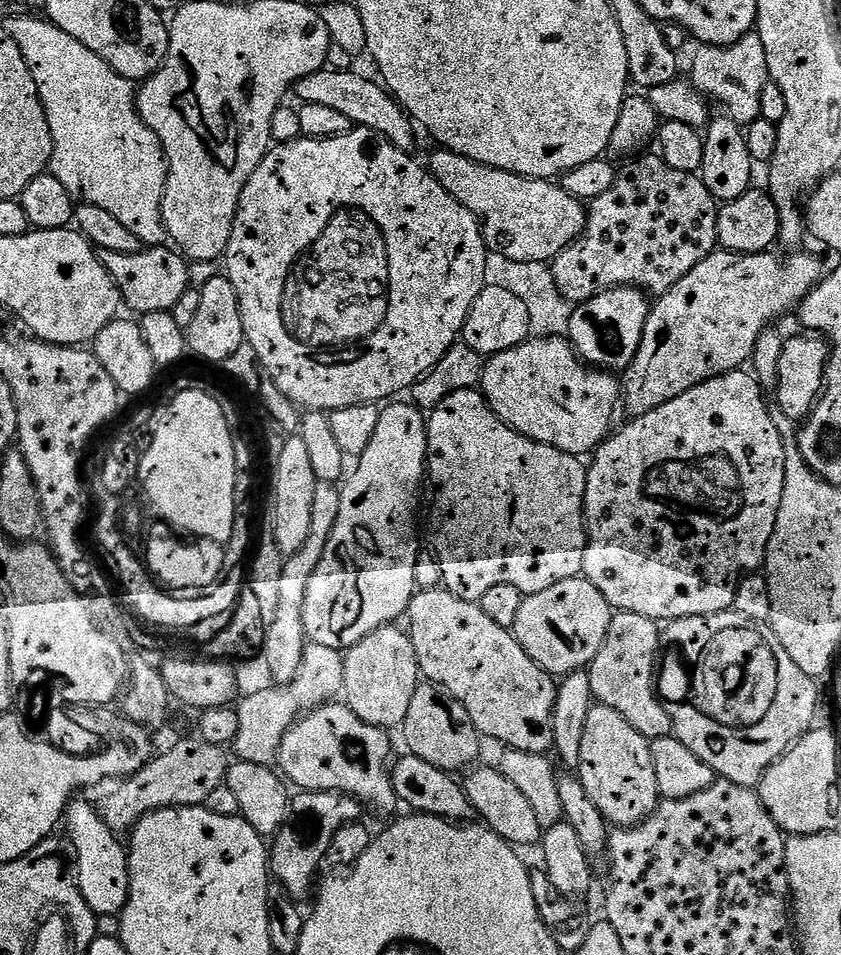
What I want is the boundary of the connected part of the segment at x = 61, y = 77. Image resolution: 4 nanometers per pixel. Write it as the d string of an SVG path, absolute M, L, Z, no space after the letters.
M21 14L5 19L2 26L8 31L10 38L14 38L14 42L18 42L18 50L22 50L22 58L26 58L26 66L30 66L30 74L34 74L34 82L38 86L38 94L42 98L42 106L46 110L46 122L50 126L52 135L50 175L58 178L58 182L62 182L62 186L66 186L66 190L70 190L73 201L99 206L102 210L106 210L106 214L118 218L118 222L122 222L122 226L126 226L126 230L130 230L130 234L134 234L134 238L138 238L141 245L163 245L166 233L162 218L162 198L164 197L164 187L168 185L168 160L164 157L164 147L158 134L154 134L154 130L150 130L150 126L144 124L143 118L136 110L137 89L134 87L133 81L122 78L122 74L118 74L105 60L98 58L98 54L94 54L94 50L90 50L85 44L78 42L78 38L70 38L70 34L66 34L66 30L62 30L47 18L35 20L32 16Z

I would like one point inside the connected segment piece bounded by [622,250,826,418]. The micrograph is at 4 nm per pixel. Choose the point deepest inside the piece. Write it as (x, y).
(707, 325)

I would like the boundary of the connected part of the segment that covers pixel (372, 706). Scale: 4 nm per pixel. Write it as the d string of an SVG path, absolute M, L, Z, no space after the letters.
M389 626L374 630L362 642L343 653L344 657L344 691L343 699L348 709L367 724L374 724L377 728L392 730L392 727L403 725L406 710L410 710L410 698L414 698L414 690L421 683L422 673L420 663L416 657L416 648L412 645L412 637L403 627Z

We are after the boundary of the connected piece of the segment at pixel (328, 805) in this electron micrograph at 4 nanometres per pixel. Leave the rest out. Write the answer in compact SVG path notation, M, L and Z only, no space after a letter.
M300 790L291 797L288 816L270 844L271 875L275 879L276 876L280 879L280 884L289 897L297 898L296 896L304 896L308 891L309 893L313 891L317 883L316 871L319 870L320 863L325 863L334 834L342 825L359 821L360 811L362 811L360 801L352 796L345 796L343 792Z

